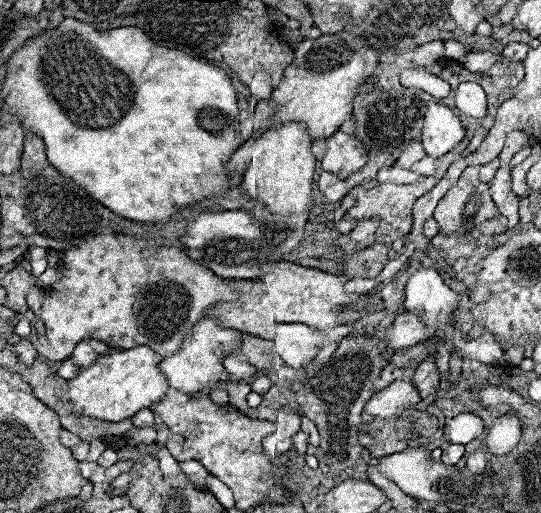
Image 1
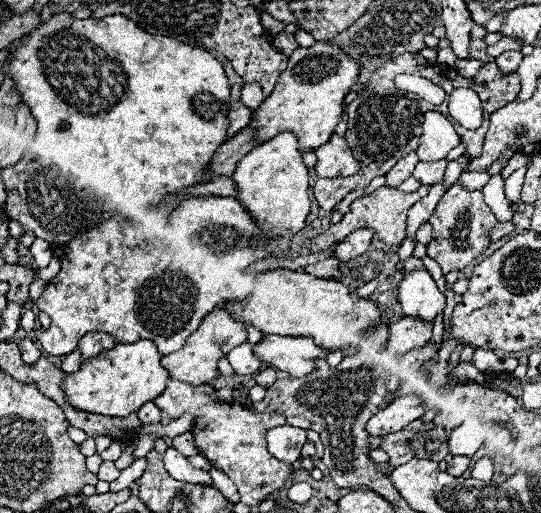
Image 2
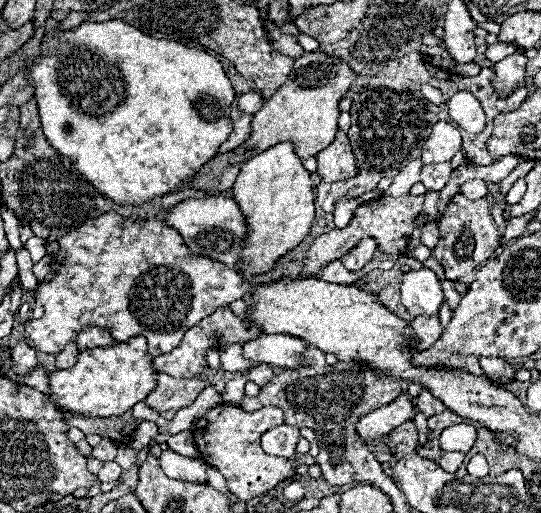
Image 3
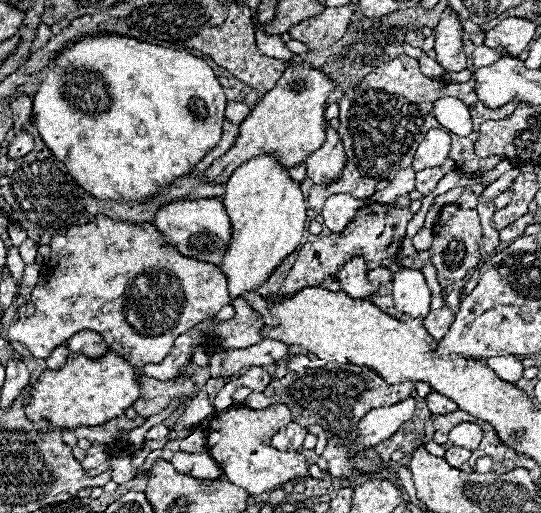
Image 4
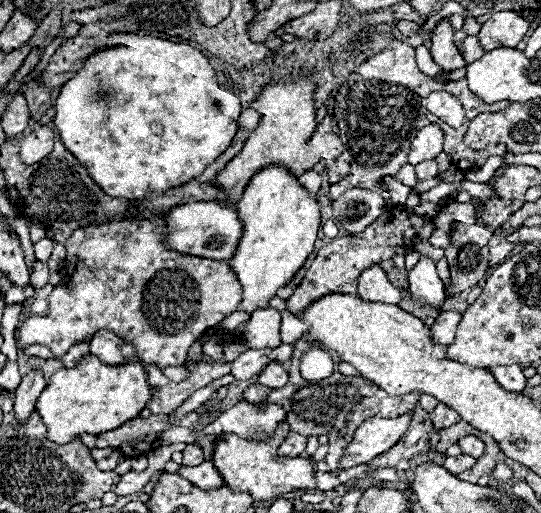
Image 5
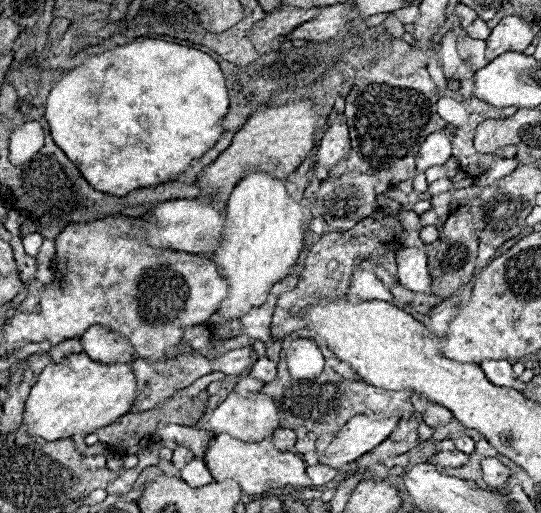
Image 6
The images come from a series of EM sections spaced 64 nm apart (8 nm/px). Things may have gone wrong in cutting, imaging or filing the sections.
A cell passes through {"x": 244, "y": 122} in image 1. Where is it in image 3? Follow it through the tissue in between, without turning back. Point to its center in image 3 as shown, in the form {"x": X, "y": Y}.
{"x": 242, "y": 123}

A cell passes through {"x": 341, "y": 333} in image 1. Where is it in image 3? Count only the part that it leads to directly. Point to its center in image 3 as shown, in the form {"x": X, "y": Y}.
{"x": 284, "y": 351}

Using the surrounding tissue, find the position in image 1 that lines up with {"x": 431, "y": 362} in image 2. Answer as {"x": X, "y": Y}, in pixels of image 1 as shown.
{"x": 436, "y": 355}

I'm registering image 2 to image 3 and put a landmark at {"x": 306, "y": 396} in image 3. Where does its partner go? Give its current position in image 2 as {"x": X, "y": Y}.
{"x": 311, "y": 399}

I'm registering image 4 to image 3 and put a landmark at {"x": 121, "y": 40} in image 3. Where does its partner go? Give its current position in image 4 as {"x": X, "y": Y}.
{"x": 113, "y": 44}

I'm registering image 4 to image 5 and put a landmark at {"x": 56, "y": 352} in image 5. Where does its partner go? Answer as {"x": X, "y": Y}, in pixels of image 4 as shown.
{"x": 38, "y": 352}

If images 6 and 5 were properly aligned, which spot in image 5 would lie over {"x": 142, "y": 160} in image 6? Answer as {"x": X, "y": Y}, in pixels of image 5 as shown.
{"x": 152, "y": 164}

